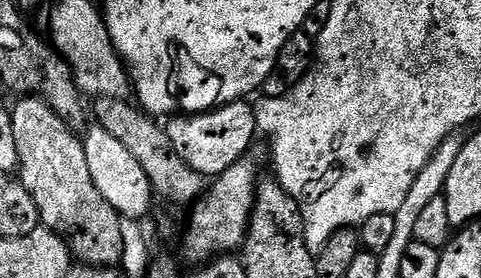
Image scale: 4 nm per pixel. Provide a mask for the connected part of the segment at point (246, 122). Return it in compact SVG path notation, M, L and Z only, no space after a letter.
M244 100L233 104L221 104L211 112L176 114L167 121L166 131L170 146L200 176L215 178L221 176L234 162L243 159L249 152L248 146L258 136L256 113L253 105Z

